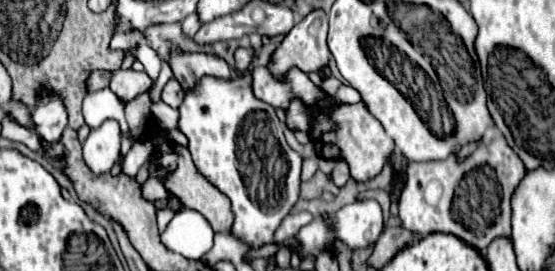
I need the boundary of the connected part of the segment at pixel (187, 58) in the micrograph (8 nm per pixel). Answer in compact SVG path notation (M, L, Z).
M175 53L175 57L169 61L169 67L183 89L191 89L203 75L223 79L231 77L229 65L223 59L207 53Z

